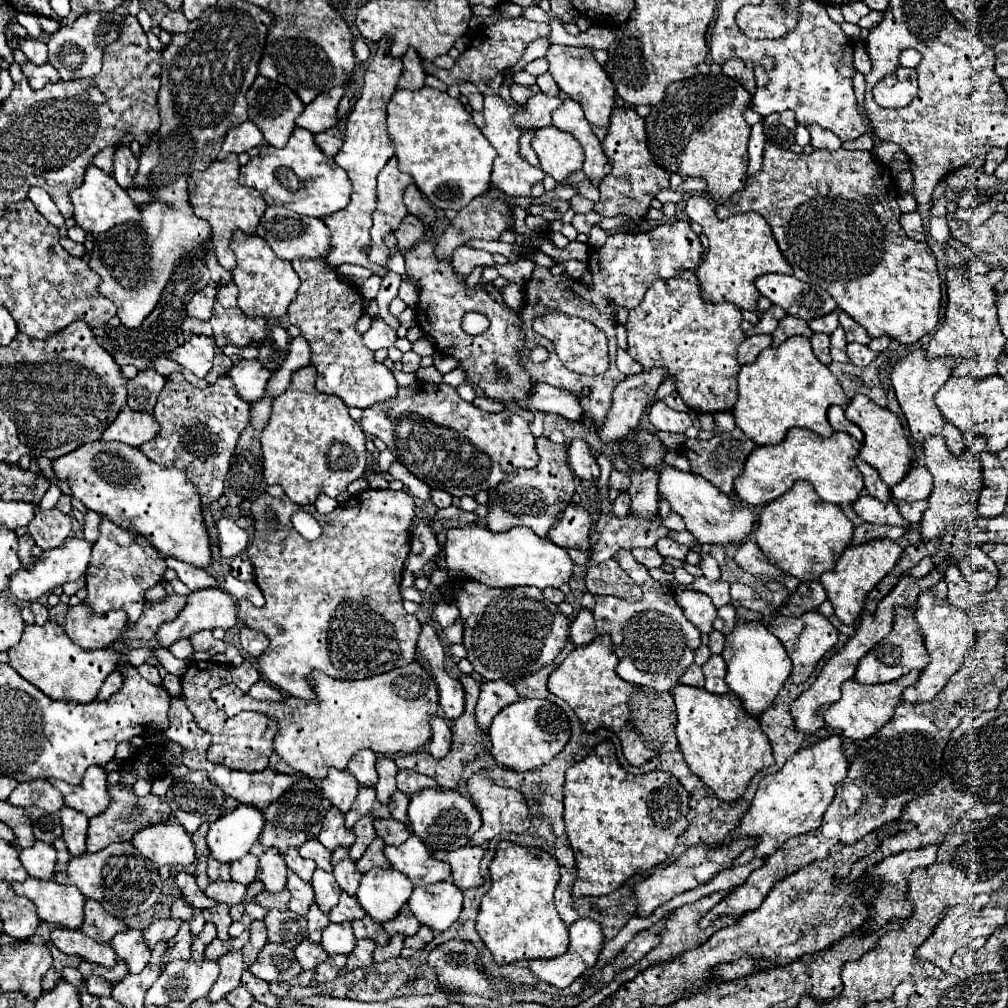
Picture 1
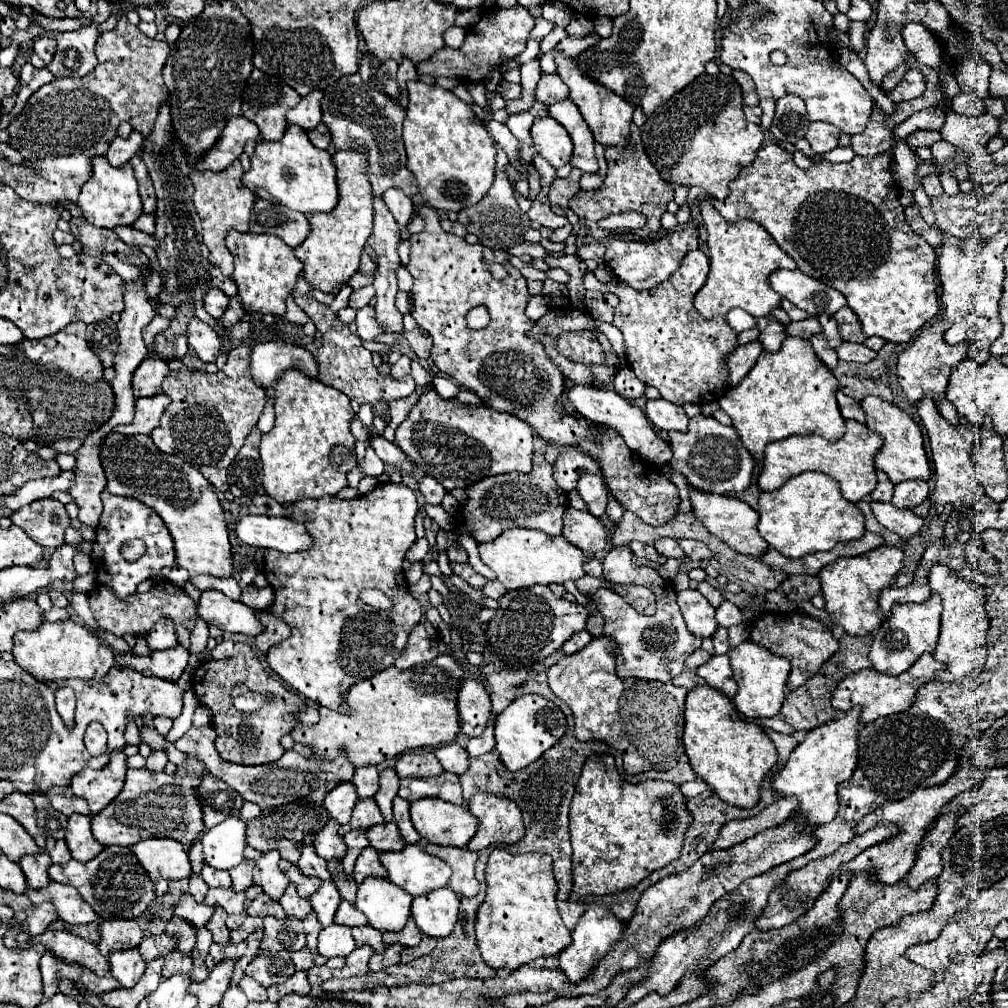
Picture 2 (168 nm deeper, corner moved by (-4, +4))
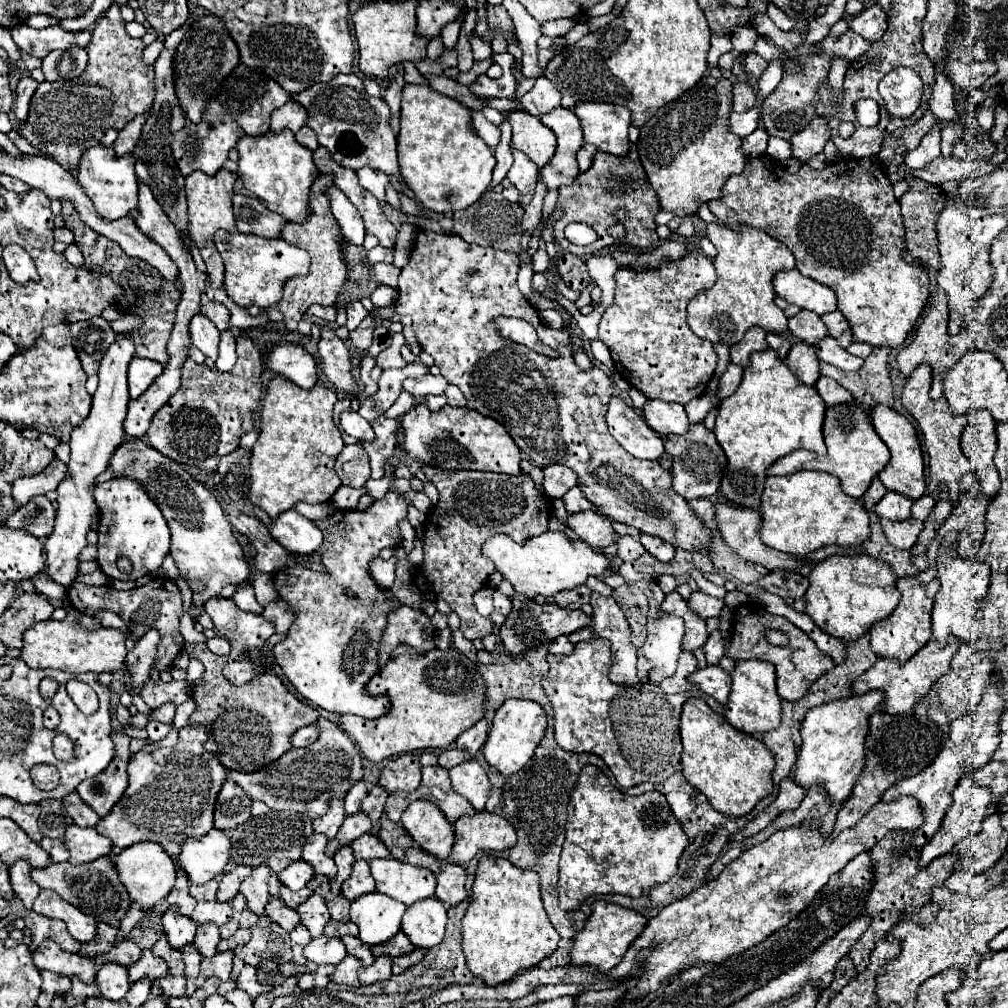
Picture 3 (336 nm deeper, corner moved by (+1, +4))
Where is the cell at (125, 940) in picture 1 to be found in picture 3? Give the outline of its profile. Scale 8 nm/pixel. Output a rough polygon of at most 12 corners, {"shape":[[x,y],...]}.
{"shape":[[104,963],[96,973],[102,997],[118,1001],[130,989],[128,967]]}

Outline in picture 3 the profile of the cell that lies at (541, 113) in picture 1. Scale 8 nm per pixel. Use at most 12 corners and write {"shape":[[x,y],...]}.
{"shape":[[512,149],[508,179],[528,205],[538,183],[538,167]]}

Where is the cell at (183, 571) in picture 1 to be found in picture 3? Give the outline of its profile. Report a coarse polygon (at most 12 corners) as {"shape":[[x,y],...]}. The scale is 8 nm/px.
{"shape":[[250,583],[238,587],[232,599],[240,609],[262,613]]}

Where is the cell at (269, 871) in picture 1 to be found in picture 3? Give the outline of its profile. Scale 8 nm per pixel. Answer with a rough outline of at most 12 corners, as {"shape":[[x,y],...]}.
{"shape":[[258,865],[240,885],[248,909],[264,913],[270,869]]}

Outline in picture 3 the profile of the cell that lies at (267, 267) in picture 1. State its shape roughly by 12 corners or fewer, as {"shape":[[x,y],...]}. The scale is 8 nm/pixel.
{"shape":[[218,231],[224,289],[244,309],[276,307],[310,255],[284,239]]}

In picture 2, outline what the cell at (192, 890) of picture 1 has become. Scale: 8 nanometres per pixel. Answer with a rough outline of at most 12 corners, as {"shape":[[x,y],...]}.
{"shape":[[181,895],[173,913],[195,929],[205,927],[213,907]]}

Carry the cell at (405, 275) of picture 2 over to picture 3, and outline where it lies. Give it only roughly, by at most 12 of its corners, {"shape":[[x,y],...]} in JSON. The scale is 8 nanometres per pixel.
{"shape":[[386,263],[372,265],[376,285],[398,287],[400,269]]}

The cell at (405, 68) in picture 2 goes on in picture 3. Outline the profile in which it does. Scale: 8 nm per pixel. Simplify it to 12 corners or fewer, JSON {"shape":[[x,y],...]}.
{"shape":[[398,71],[384,91],[392,111],[392,129],[398,133],[400,95],[404,73]]}

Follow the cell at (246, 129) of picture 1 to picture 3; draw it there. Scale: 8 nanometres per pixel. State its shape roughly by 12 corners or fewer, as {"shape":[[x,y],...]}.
{"shape":[[218,101],[172,143],[184,177],[214,175],[246,133]]}

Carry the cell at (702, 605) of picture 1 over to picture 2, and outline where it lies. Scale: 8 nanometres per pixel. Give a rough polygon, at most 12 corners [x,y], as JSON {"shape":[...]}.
{"shape":[[699,591],[677,593],[687,629],[713,637],[715,609]]}

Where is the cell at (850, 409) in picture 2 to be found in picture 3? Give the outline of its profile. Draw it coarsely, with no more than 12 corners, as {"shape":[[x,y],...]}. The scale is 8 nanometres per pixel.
{"shape":[[820,377],[814,385],[826,405],[852,403],[854,397],[840,383]]}

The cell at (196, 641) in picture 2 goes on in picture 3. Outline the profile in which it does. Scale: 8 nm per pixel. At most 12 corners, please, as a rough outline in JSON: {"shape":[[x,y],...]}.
{"shape":[[142,439],[114,477],[138,481],[172,533],[200,609],[248,563],[216,497]]}

